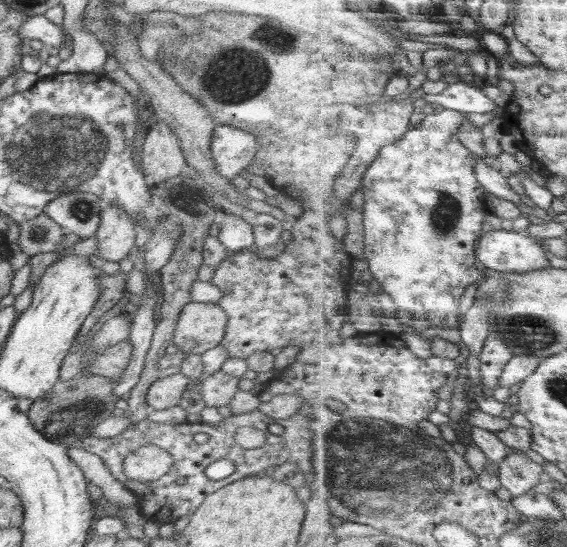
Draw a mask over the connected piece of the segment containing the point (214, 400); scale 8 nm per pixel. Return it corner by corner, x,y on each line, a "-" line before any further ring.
221,369
201,380
199,387
202,399
207,407
220,407
229,405
234,394
239,390
239,377
227,374

